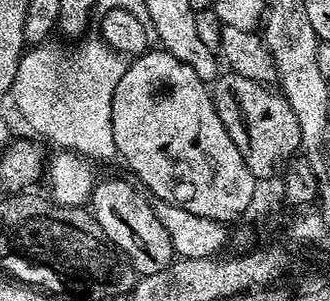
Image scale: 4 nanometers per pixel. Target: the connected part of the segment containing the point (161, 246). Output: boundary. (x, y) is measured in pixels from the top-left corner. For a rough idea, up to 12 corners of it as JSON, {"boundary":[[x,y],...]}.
{"boundary":[[125,180],[96,185],[91,211],[141,276],[175,259],[175,241]]}

